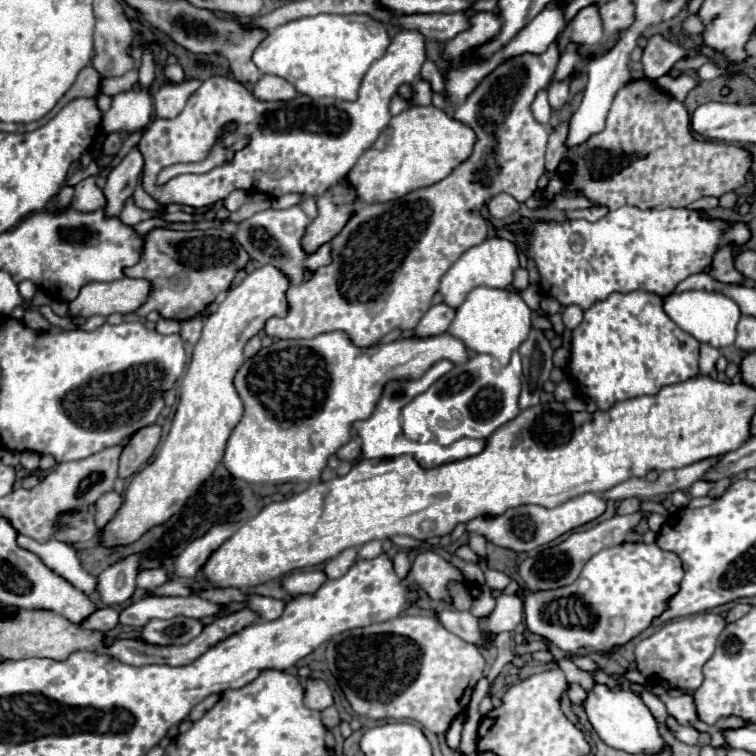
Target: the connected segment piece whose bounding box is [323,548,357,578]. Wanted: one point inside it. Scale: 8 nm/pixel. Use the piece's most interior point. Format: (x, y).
(340, 564)

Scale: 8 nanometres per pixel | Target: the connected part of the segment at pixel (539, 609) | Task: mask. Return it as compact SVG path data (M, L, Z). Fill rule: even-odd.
M623 542L595 554L573 584L541 592L529 592L523 586L517 596L523 600L525 622L533 634L543 636L565 652L585 646L603 652L629 642L649 628L651 620L665 610L667 600L679 590L681 578L683 568L677 554L657 548L657 544Z

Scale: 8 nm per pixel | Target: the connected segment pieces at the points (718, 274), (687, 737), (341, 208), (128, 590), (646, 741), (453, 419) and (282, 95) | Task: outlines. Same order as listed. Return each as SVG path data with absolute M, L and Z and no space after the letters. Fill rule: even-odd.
M721 246L713 254L709 276L715 276L715 280L721 280L723 284L745 284L745 276L733 268L733 252L731 246Z
M671 716L667 718L667 728L673 732L673 736L675 736L677 740L681 740L681 742L688 745L698 744L700 733L697 732L695 728L691 728L691 726L679 726Z
M337 184L335 188L319 196L319 216L309 224L303 236L303 248L307 252L315 252L321 244L329 242L335 234L339 234L353 212L353 202L355 192L349 184Z
M141 552L129 554L121 562L109 566L97 576L97 592L103 604L115 606L131 598L135 590L135 576L141 566Z
M595 684L595 688L591 692L587 692L587 700L583 706L589 716L591 726L597 730L599 738L607 746L629 752L629 754L659 754L663 750L669 750L669 746L665 744L665 740L659 734L653 714L643 704L641 696L633 694L631 690L611 692L603 684Z
M513 352L507 366L499 366L493 356L477 354L465 364L457 364L451 372L441 376L429 390L415 396L401 410L401 428L405 438L415 442L435 440L441 446L449 446L461 438L489 438L497 428L517 418L521 412L517 406L521 394L521 356Z
M261 76L253 88L253 94L259 100L293 100L297 96L297 90L293 84L281 80L279 76Z

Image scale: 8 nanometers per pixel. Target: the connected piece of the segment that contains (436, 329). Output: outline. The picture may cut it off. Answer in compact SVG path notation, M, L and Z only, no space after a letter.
M445 302L431 306L429 312L417 324L415 336L437 336L437 334L443 334L449 328L449 324L453 322L453 316L455 316L455 308L447 306Z

